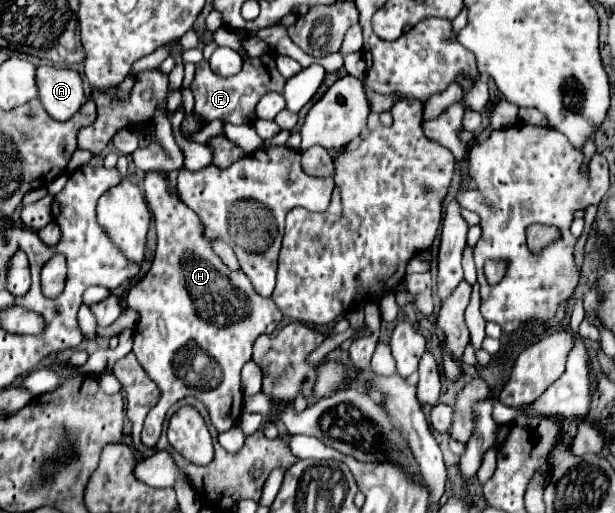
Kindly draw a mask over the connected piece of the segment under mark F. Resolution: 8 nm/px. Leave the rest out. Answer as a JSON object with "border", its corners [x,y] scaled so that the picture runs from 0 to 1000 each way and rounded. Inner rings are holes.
{"border":[[[431,105],[428,113],[405,113],[395,125],[395,136],[376,152],[359,152],[343,135],[340,121],[330,117],[320,125],[320,140],[317,140],[317,156],[311,164],[311,179],[317,187],[317,207],[314,207],[314,222],[301,226],[294,253],[298,265],[307,269],[311,261],[324,257],[333,242],[340,242],[343,234],[363,234],[372,242],[408,242],[418,222],[415,222],[415,207],[424,195],[424,187],[437,183],[437,179],[460,179],[463,168],[463,152],[450,140],[450,133],[444,129],[444,105]]]}

